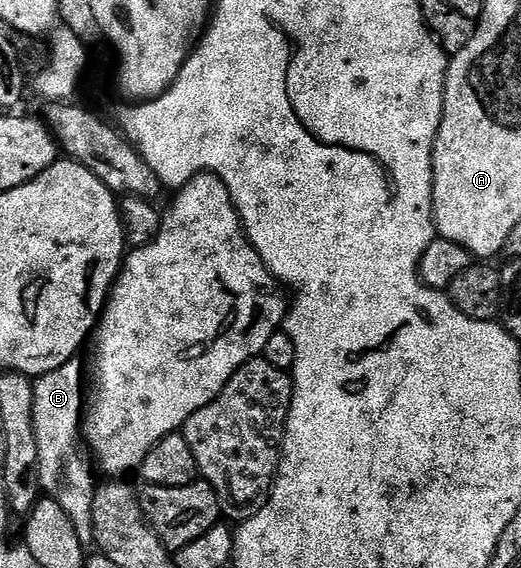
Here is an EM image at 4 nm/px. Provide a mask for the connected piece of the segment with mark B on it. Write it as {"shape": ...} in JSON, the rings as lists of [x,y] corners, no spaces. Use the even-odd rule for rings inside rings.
{"shape":[[[78,357],[70,358],[60,368],[45,373],[34,381],[33,428],[40,457],[41,486],[46,495],[54,497],[77,531],[77,538],[84,548],[95,543],[93,532],[93,500],[97,481],[93,476],[90,457],[79,452],[77,446],[82,437],[82,415],[85,410],[83,398],[83,366]]]}

